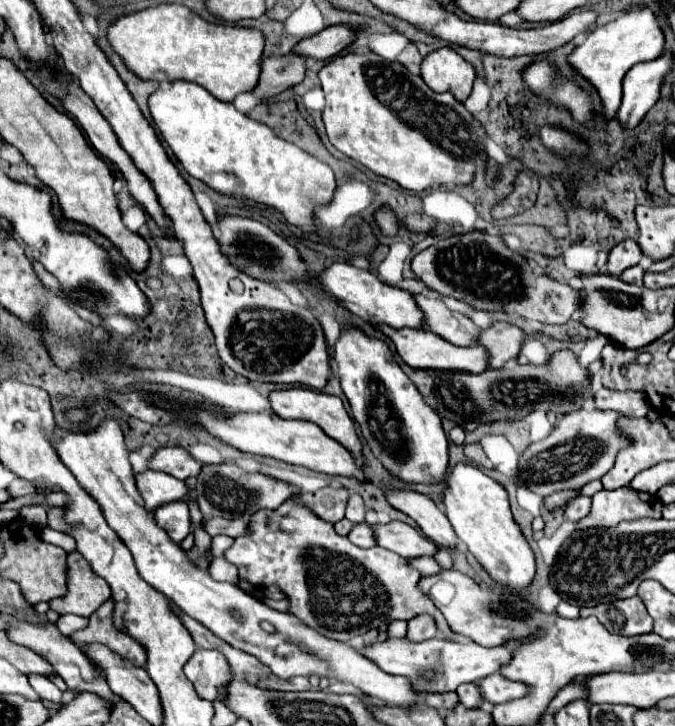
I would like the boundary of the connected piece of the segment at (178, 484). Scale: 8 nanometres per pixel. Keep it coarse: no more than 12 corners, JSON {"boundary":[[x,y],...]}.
{"boundary":[[165,472],[135,474],[145,510],[185,500],[185,482]]}

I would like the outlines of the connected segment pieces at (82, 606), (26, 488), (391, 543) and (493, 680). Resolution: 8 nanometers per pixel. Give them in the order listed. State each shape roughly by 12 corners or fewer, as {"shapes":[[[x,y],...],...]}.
{"shapes":[[[77,550],[67,554],[67,594],[57,614],[91,616],[109,600],[109,584]],[[15,478],[7,490],[13,498],[33,494],[33,486]],[[395,520],[375,524],[377,546],[405,558],[433,556],[437,546]],[[499,672],[483,678],[481,696],[493,704],[529,694]]]}

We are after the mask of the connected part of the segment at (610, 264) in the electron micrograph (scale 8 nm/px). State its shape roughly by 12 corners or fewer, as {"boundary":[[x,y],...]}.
{"boundary":[[635,240],[611,248],[607,270],[619,276],[639,264],[641,248]]}

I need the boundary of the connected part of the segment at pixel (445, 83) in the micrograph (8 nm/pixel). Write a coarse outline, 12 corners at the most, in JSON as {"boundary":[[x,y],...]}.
{"boundary":[[453,48],[429,52],[421,78],[463,102],[475,68]]}

